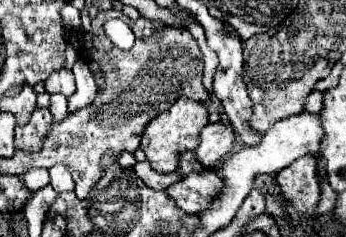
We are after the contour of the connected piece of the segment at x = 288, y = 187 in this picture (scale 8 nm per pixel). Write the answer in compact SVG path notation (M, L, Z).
M302 156L294 160L288 168L276 174L280 194L284 200L292 202L298 214L312 216L316 212L320 186L316 178L316 156Z

